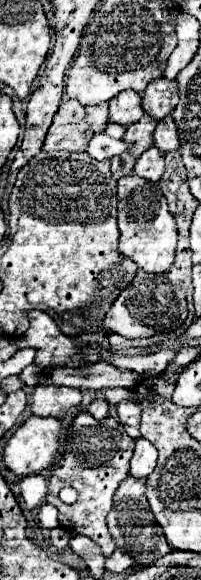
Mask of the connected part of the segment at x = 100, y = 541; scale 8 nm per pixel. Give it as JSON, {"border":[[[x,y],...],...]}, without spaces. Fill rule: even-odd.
{"border":[[[80,412],[72,422],[72,440],[66,446],[64,456],[60,458],[58,466],[54,468],[48,484],[48,496],[46,502],[54,504],[58,508],[58,520],[60,526],[68,532],[84,534],[90,540],[94,540],[106,557],[116,550],[114,540],[108,534],[106,528],[106,516],[112,508],[112,496],[118,490],[120,482],[128,476],[128,462],[134,452],[134,440],[124,432],[120,424],[106,424],[92,418],[88,412]],[[72,486],[78,490],[78,500],[68,506],[58,498],[60,488]]]}

